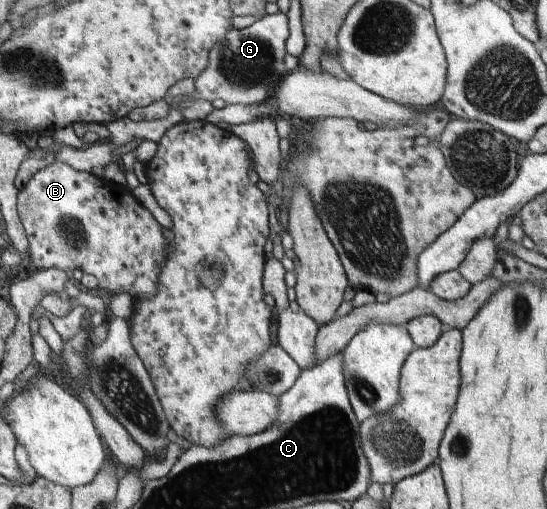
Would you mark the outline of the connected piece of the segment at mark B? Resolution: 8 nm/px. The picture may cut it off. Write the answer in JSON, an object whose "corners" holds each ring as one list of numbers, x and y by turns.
{"corners":[[56,161,39,169,24,186,24,189,19,190,16,208,28,239,28,250,30,251,32,267,36,267,39,270,51,270,55,268,64,272,81,269,84,274,94,275,98,279,99,287,109,289,113,294,128,293,135,299,146,300,158,293,158,278,162,273,162,267,167,259,167,255,171,253,172,245,163,236,162,225,153,218,153,215,147,208,141,203,137,203,137,199,131,195,131,189,127,189,127,186,115,184,104,177,99,179,99,177,95,177,95,174,79,171,73,169,73,167,67,165,65,162]]}

